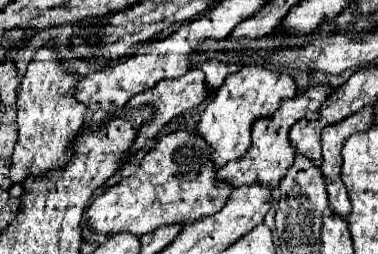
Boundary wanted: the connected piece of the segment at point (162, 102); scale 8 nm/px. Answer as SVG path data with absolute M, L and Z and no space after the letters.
M191 68L185 76L173 78L173 80L165 80L165 82L157 82L157 86L155 86L153 90L145 90L145 94L137 94L137 98L131 98L131 100L127 102L129 108L141 106L141 104L153 104L153 106L157 108L157 112L155 112L153 120L139 130L137 140L135 140L133 148L129 150L129 156L135 154L137 150L141 150L141 148L145 146L145 142L147 142L149 138L153 138L171 118L175 118L177 114L181 114L181 112L185 112L185 110L189 110L189 108L193 108L193 106L199 106L201 102L209 100L211 96L213 96L213 90L205 84L205 74L203 74L199 68Z

